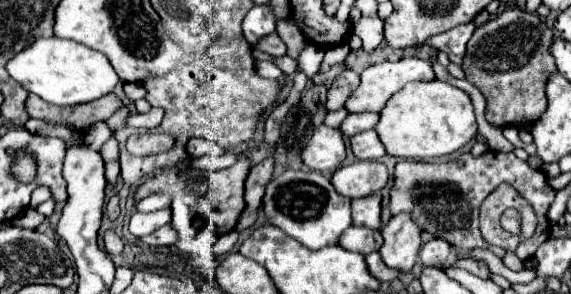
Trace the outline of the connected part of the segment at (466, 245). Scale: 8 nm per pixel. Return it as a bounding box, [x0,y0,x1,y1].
[391,151,555,259]

